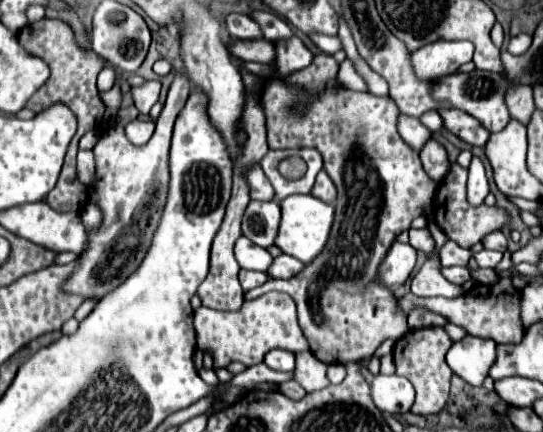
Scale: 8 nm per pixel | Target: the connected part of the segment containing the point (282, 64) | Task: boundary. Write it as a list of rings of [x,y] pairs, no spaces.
[[[295,35],[289,37],[289,39],[277,39],[273,45],[275,45],[275,51],[277,51],[275,59],[277,59],[277,67],[279,67],[281,77],[285,77],[293,71],[305,69],[313,59],[313,53]]]

